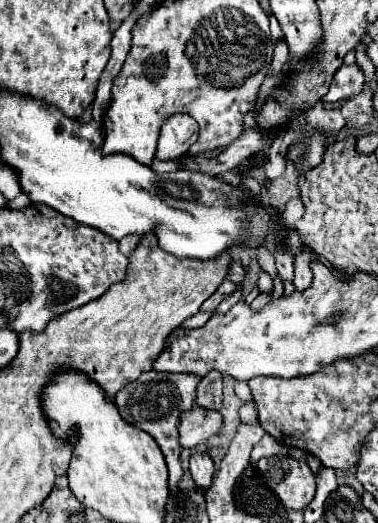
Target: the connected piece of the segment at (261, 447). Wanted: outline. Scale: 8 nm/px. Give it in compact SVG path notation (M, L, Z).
M267 433L253 448L250 456L250 463L256 465L259 459L266 456L288 455L289 449L290 447L287 447L287 445L281 445L279 441Z

